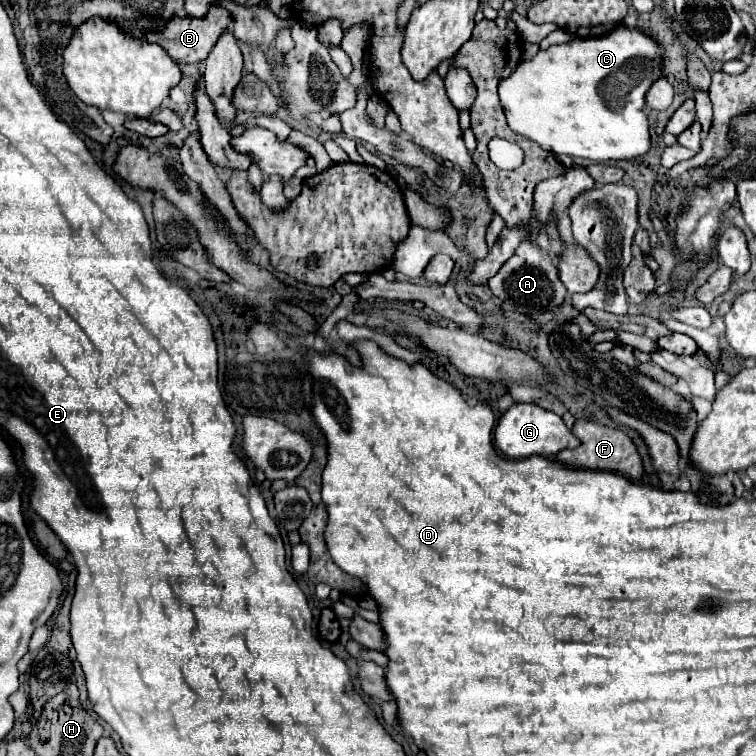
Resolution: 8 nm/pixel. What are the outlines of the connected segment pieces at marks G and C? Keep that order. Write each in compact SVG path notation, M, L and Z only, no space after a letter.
M524 402L512 404L500 416L500 420L494 428L494 442L502 454L506 454L508 458L514 458L514 460L536 456L536 454L538 456L554 456L560 450L576 448L580 444L578 438L574 438L574 434L564 426L564 422L558 414L544 410L536 404L524 404Z
M618 26L614 28L612 32L604 34L604 36L596 36L596 38L574 38L570 42L564 42L564 44L556 44L556 46L550 46L548 50L540 50L534 58L530 60L522 60L516 68L516 72L512 76L508 76L506 80L500 82L500 102L502 102L502 108L504 108L504 114L506 114L506 120L508 120L508 126L516 132L516 134L522 134L534 142L538 142L542 148L550 148L554 154L566 154L566 156L572 156L572 158L584 158L588 162L596 162L596 164L602 164L602 162L620 162L620 160L636 160L644 154L648 154L648 150L652 148L650 144L650 132L648 132L648 118L646 118L646 112L644 112L644 106L646 106L646 92L648 88L664 76L664 56L662 56L662 46L646 32L638 30L638 28L630 28L630 26Z

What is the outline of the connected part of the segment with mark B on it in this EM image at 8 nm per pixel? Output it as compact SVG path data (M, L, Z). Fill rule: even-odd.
M212 6L212 10L204 18L174 16L174 18L170 18L166 22L164 28L160 28L160 30L146 30L142 34L144 34L144 38L148 42L160 44L172 60L176 60L176 62L190 62L190 64L196 62L198 64L198 62L206 60L206 56L214 48L218 36L228 28L228 24L230 24L230 12L220 8L220 6Z

